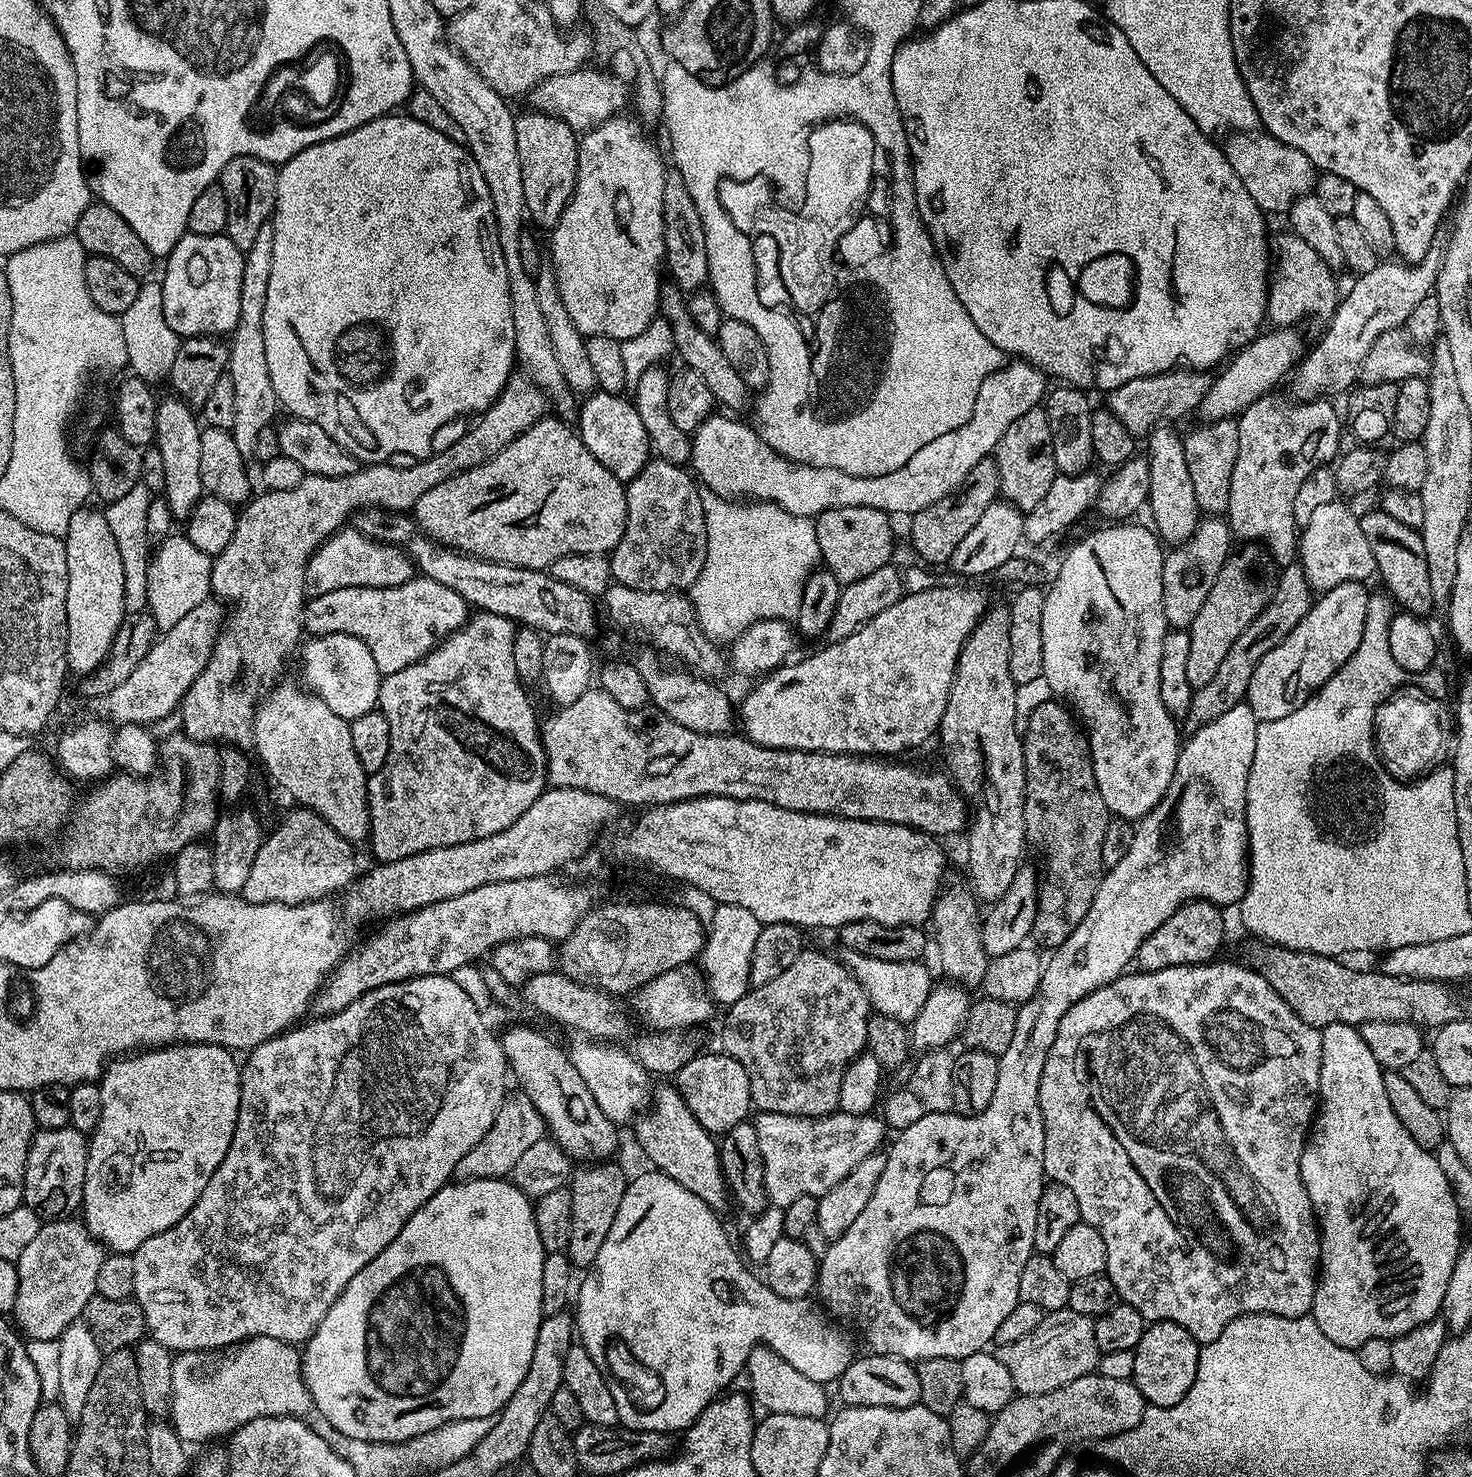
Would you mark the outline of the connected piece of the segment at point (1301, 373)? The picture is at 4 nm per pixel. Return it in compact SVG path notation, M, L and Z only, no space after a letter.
M1380 262L1374 270L1369 273L1362 273L1355 277L1352 289L1348 292L1348 297L1341 299L1331 313L1332 321L1328 324L1328 329L1324 332L1320 344L1316 344L1307 349L1306 355L1291 373L1292 396L1296 402L1311 402L1324 398L1336 398L1339 392L1344 392L1358 380L1360 363L1366 354L1370 354L1370 346L1382 334L1391 328L1398 328L1407 325L1411 321L1412 313L1419 309L1433 291L1435 273L1427 268L1411 268L1407 263L1395 262L1396 264L1386 264Z

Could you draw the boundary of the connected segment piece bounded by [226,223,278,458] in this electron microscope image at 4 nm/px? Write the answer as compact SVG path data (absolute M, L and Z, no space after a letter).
M271 223L264 224L262 230L254 237L254 246L244 252L242 266L242 302L238 302L238 326L230 334L228 344L228 367L226 375L234 382L234 426L231 434L238 450L245 458L252 456L254 441L263 428L273 423L278 412L278 401L274 394L274 386L270 382L270 366L266 366L266 338L262 330L262 314L266 310L266 289L270 286L270 266L274 263L274 234Z

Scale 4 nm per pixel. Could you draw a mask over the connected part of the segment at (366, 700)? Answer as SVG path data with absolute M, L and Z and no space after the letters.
M350 634L312 636L309 641L303 645L303 683L346 721L373 711L380 699L382 677L368 647Z

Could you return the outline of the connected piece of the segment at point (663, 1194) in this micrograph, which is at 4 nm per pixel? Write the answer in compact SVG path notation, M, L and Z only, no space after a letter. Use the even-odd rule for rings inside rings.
M647 1171L642 1173L641 1176L635 1177L633 1175L629 1179L626 1194L622 1194L622 1204L618 1206L618 1214L614 1214L614 1226L610 1226L610 1234L606 1234L606 1242L602 1242L602 1250L598 1250L598 1258L594 1258L592 1267L583 1273L584 1281L581 1284L579 1281L578 1291L574 1296L574 1308L576 1304L574 1328L578 1333L579 1343L584 1345L584 1349L590 1354L590 1358L594 1358L598 1370L602 1370L602 1378L606 1378L606 1386L610 1386L610 1395L614 1397L614 1406L618 1406L620 1424L625 1428L633 1428L639 1432L675 1434L676 1431L679 1433L681 1430L688 1429L692 1425L693 1419L702 1414L702 1410L707 1404L717 1399L731 1385L732 1380L745 1371L747 1356L756 1344L764 1344L770 1350L776 1351L786 1362L790 1362L790 1365L794 1366L799 1373L806 1374L814 1382L828 1386L831 1385L831 1380L832 1383L839 1381L840 1375L848 1369L848 1365L854 1359L854 1351L852 1352L847 1338L844 1337L843 1330L845 1331L845 1329L831 1319L828 1319L829 1321L824 1320L824 1316L826 1317L825 1309L819 1303L816 1303L817 1305L811 1304L811 1299L787 1300L778 1294L774 1294L772 1287L761 1277L759 1280L751 1272L753 1269L747 1263L744 1263L744 1265L740 1262L742 1256L737 1245L736 1248L732 1245L727 1230L720 1225L720 1220L716 1217L719 1215L709 1204L702 1202L702 1198L698 1198L698 1194L690 1194L690 1190L686 1190L686 1186L678 1186L678 1182L674 1182L674 1178L670 1178L664 1172ZM628 1352L642 1367L649 1368L660 1379L660 1384L664 1387L664 1397L660 1400L660 1408L640 1408L640 1403L644 1400L643 1394L632 1392L631 1386L628 1385L627 1374L620 1369L620 1363L627 1358Z

